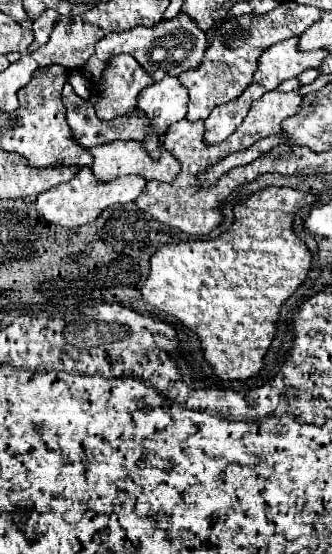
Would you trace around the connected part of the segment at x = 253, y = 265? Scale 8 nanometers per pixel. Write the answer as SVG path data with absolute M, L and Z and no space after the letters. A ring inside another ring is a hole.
M264 188L234 206L234 222L218 238L164 244L150 258L150 274L140 288L142 300L172 314L198 336L202 356L220 380L246 380L262 370L262 358L274 336L280 306L304 282L312 260L306 244L292 232L292 216L314 202L316 196L302 190Z

